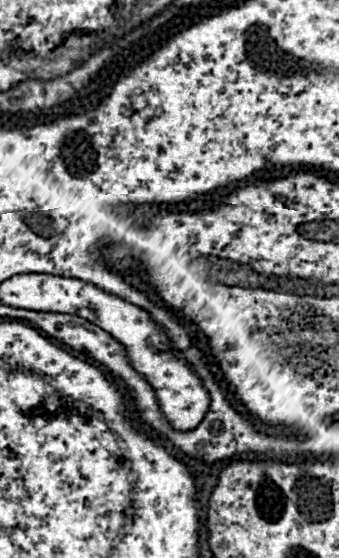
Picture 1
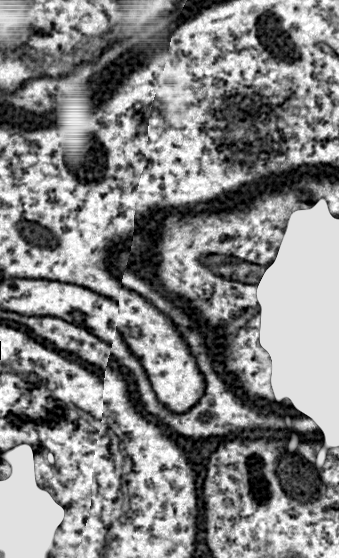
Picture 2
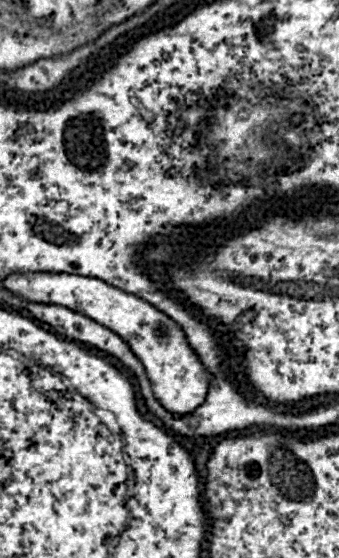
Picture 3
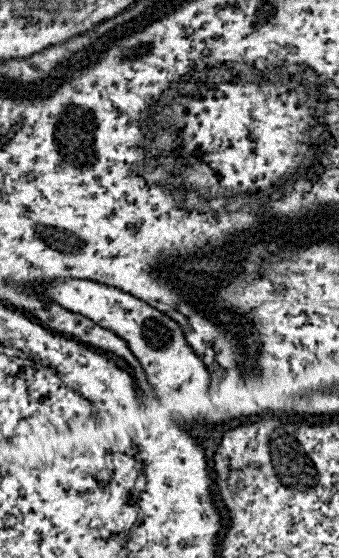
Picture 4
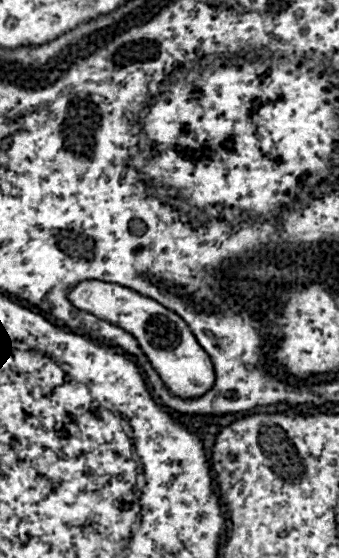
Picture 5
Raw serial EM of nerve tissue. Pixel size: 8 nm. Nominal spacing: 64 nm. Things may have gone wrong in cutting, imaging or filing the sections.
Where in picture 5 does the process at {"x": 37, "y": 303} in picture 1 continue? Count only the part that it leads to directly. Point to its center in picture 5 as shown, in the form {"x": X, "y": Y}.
{"x": 186, "y": 369}

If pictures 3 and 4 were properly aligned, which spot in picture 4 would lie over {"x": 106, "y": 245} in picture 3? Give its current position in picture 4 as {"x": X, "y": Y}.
{"x": 100, "y": 247}

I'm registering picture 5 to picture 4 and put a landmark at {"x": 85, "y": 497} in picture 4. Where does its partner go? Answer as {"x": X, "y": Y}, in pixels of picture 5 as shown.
{"x": 79, "y": 499}

